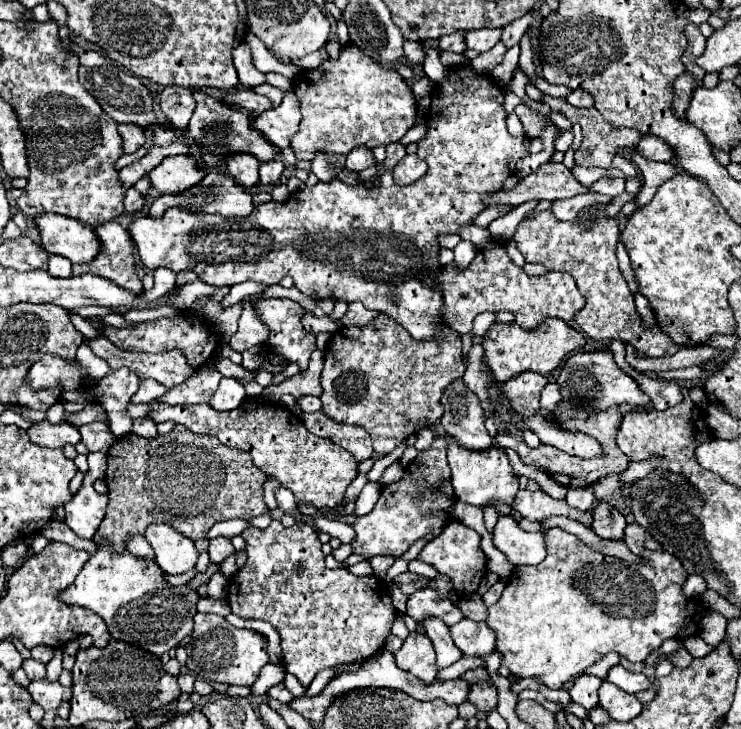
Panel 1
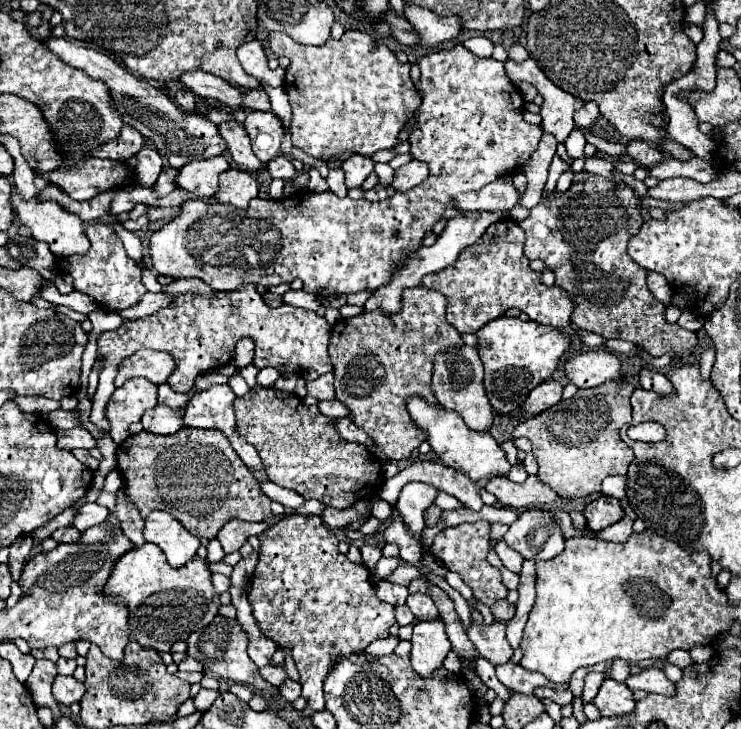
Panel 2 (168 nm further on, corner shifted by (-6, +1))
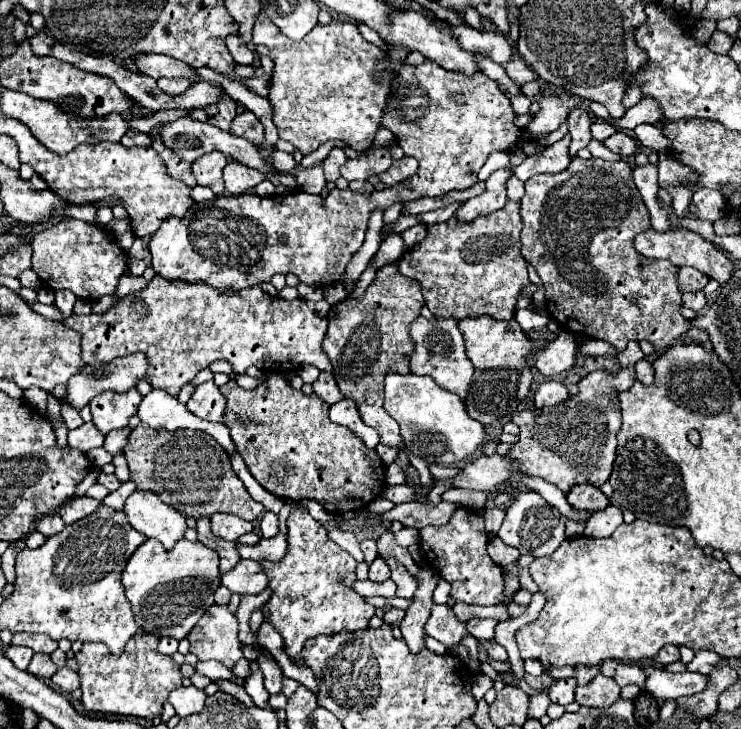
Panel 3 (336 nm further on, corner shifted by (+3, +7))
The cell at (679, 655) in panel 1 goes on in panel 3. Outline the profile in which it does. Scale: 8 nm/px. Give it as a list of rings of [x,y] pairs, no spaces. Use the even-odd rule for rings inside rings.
[[[665,645],[665,647],[657,653],[655,661],[661,663],[661,665],[669,665],[669,663],[673,663],[673,661],[679,661],[679,647],[677,647],[677,645]]]

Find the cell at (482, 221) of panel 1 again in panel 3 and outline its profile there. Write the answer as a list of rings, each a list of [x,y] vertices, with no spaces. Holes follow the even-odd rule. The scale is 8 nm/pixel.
[[[401,215],[393,225],[387,227],[387,231],[389,231],[389,233],[403,233],[403,231],[407,231],[409,227],[413,227],[415,223],[421,223],[421,221],[419,221],[419,215]]]

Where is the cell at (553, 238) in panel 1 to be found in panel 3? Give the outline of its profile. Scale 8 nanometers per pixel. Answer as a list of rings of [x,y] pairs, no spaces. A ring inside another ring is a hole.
[[[575,157],[571,161],[571,165],[557,173],[557,175],[537,175],[531,177],[529,181],[525,181],[525,197],[521,199],[521,219],[523,219],[523,231],[521,231],[521,255],[525,257],[525,261],[529,261],[535,271],[539,273],[543,287],[545,287],[545,297],[547,297],[547,311],[551,315],[551,319],[565,331],[569,329],[569,333],[579,335],[579,337],[589,337],[589,339],[603,339],[607,343],[613,343],[619,351],[625,349],[625,345],[629,341],[641,341],[647,339],[649,343],[655,343],[655,351],[663,351],[669,345],[673,345],[673,341],[677,337],[681,337],[685,331],[691,329],[691,321],[683,319],[683,315],[679,313],[681,309],[681,293],[677,289],[677,267],[671,265],[669,261],[657,261],[657,259],[645,259],[643,255],[639,255],[633,249],[633,239],[637,233],[645,231],[651,227],[651,219],[649,211],[631,179],[631,167],[625,161],[605,161],[605,159],[579,159]]]

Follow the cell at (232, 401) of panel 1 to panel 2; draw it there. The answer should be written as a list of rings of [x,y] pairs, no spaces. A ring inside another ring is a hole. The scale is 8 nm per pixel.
[[[214,385],[206,391],[196,393],[186,405],[184,423],[188,427],[222,431],[232,443],[232,449],[248,467],[258,467],[258,471],[266,471],[254,447],[246,443],[242,435],[236,433],[236,417],[234,417],[234,407],[232,407],[234,397],[236,395],[232,393],[228,385]]]

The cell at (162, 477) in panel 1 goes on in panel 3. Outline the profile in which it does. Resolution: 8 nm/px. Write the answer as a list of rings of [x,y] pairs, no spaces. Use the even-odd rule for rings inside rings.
[[[139,423],[129,435],[123,455],[129,463],[131,481],[137,485],[137,491],[153,491],[161,501],[185,517],[201,519],[211,517],[213,513],[231,513],[245,521],[255,521],[265,511],[261,503],[251,499],[243,481],[233,473],[229,455],[223,447],[200,430],[159,433],[149,425]]]

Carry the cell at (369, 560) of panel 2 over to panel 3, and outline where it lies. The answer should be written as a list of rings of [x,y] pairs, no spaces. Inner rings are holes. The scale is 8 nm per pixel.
[[[365,539],[365,541],[361,541],[361,551],[363,551],[365,563],[370,565],[371,561],[377,557],[377,547],[375,547],[375,541],[373,541],[373,539]]]

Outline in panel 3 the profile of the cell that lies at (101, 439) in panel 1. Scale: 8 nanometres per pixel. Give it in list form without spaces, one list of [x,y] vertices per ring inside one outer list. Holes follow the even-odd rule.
[[[155,275],[145,291],[123,297],[113,309],[103,315],[69,315],[63,323],[81,333],[81,353],[87,365],[113,361],[137,351],[143,351],[149,357],[149,369],[145,379],[153,389],[163,389],[169,395],[177,397],[181,387],[195,379],[195,375],[209,367],[217,359],[227,359],[233,365],[235,373],[245,373],[247,367],[255,365],[265,371],[295,371],[301,365],[313,365],[321,371],[331,371],[331,361],[321,349],[321,341],[327,331],[327,319],[311,311],[303,299],[285,301],[271,297],[261,291],[261,287],[249,287],[241,291],[233,289],[213,289],[205,281],[165,281]],[[195,351],[203,351],[205,359],[195,359]]]

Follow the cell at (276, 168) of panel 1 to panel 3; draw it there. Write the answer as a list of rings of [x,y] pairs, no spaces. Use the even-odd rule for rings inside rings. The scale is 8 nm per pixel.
[[[275,149],[273,155],[271,155],[271,167],[273,167],[275,171],[279,171],[279,173],[291,173],[297,165],[295,165],[295,161],[293,161],[293,155]]]

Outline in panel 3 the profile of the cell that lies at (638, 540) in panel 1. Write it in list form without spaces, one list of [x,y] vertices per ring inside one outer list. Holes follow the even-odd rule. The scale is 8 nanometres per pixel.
[[[609,505],[601,513],[593,513],[587,521],[585,535],[587,537],[611,537],[611,533],[623,523],[621,509],[615,505]]]

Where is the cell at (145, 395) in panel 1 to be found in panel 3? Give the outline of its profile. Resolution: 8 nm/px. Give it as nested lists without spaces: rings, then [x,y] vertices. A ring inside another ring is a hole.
[[[133,387],[125,393],[105,391],[105,393],[97,395],[89,403],[91,415],[93,415],[93,425],[103,435],[107,435],[113,429],[125,429],[131,415],[137,413],[141,399],[143,399],[143,395],[137,391],[137,387]]]

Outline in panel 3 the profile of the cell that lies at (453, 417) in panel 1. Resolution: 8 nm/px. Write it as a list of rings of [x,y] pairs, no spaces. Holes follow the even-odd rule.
[[[419,317],[417,321],[413,321],[409,333],[415,341],[415,351],[411,355],[411,371],[415,375],[433,377],[433,381],[437,381],[437,385],[441,385],[443,389],[457,393],[461,399],[465,399],[471,377],[473,377],[473,363],[465,355],[465,345],[463,345],[463,337],[457,327],[457,321],[455,319],[429,321],[425,317]]]

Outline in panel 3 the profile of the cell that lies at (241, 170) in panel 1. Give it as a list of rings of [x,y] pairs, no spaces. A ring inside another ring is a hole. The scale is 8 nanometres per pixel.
[[[221,97],[215,105],[209,105],[205,109],[193,109],[189,111],[189,117],[191,119],[197,119],[197,121],[205,121],[205,123],[211,123],[223,131],[229,131],[229,125],[233,121],[233,117],[237,115],[235,113],[235,107],[237,103],[231,101],[231,97]]]

